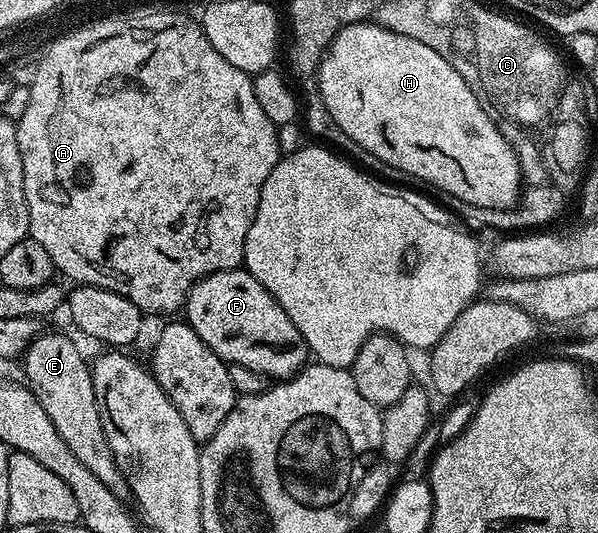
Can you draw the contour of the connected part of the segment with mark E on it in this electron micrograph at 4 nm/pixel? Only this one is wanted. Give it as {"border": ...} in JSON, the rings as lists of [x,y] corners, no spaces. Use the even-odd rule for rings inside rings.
{"border":[[[59,333],[38,334],[23,356],[24,380],[32,394],[51,417],[56,432],[71,449],[71,453],[94,473],[115,497],[130,500],[132,491],[115,461],[111,447],[103,431],[102,417],[95,397],[92,368],[78,347],[65,335]]]}

